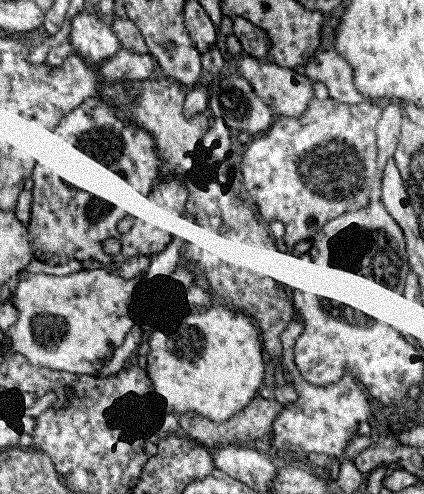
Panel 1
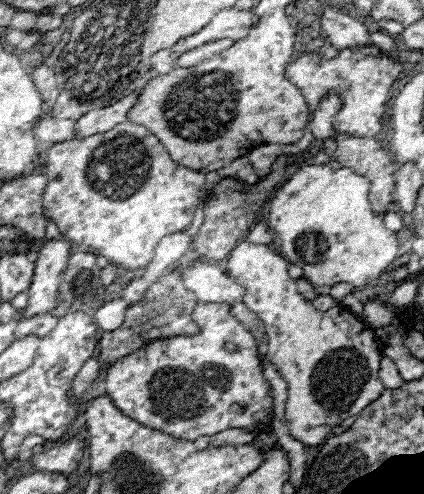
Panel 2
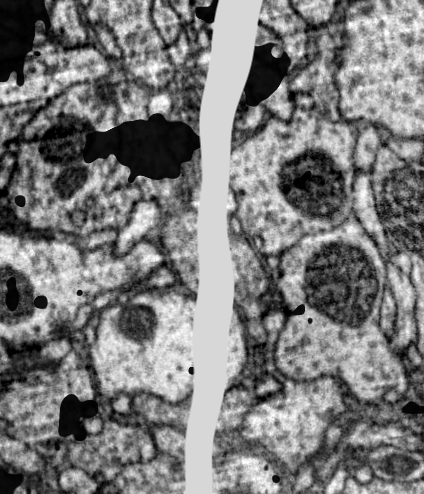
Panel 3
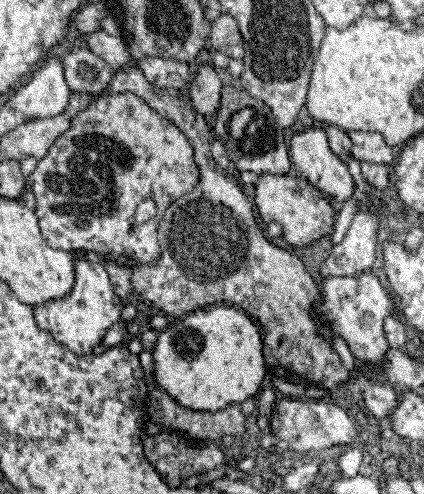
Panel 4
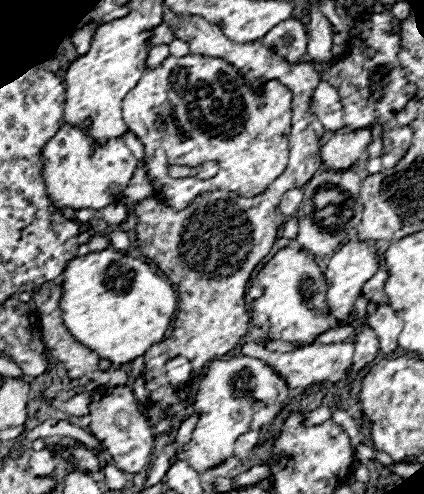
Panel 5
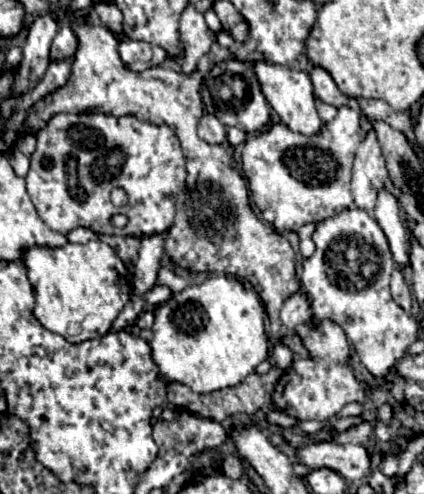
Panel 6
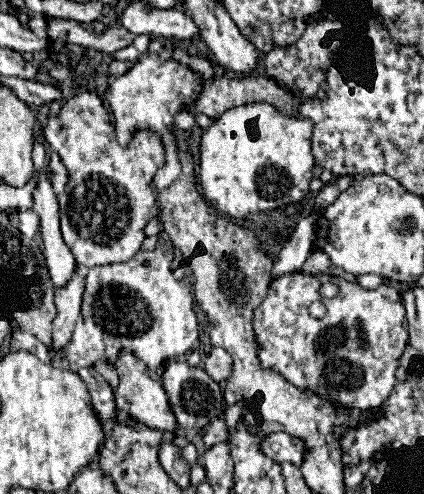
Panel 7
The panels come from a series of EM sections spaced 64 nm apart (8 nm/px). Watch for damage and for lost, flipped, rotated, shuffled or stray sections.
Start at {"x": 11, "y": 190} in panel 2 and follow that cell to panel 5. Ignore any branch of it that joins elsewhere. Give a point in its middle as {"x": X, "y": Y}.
{"x": 374, "y": 290}

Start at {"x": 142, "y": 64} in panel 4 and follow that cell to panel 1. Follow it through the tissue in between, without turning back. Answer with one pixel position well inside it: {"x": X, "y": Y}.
{"x": 15, "y": 104}

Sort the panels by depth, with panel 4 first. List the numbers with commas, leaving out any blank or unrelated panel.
4, 5, 6, 7, 1, 3, 2

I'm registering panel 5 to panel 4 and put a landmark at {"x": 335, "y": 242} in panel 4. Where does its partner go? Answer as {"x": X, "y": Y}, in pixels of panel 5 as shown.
{"x": 285, "y": 346}

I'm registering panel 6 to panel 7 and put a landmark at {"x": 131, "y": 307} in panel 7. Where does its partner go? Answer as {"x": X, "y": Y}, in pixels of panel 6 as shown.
{"x": 305, "y": 171}

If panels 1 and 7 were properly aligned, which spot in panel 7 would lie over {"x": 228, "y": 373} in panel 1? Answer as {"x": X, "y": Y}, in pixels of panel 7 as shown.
{"x": 238, "y": 147}

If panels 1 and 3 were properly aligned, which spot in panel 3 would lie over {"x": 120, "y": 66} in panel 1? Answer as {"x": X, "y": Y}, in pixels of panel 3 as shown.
{"x": 95, "y": 62}

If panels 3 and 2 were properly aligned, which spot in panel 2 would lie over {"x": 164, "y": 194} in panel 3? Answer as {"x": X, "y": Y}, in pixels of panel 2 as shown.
{"x": 184, "y": 277}

